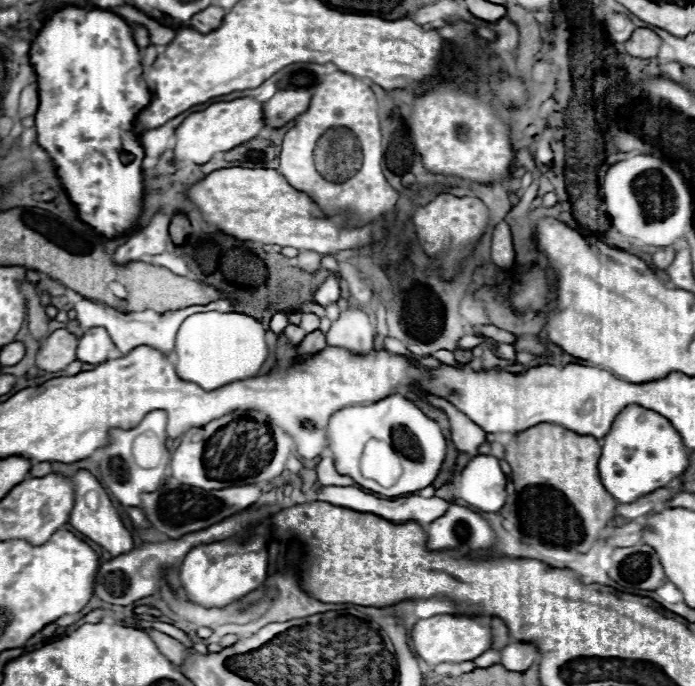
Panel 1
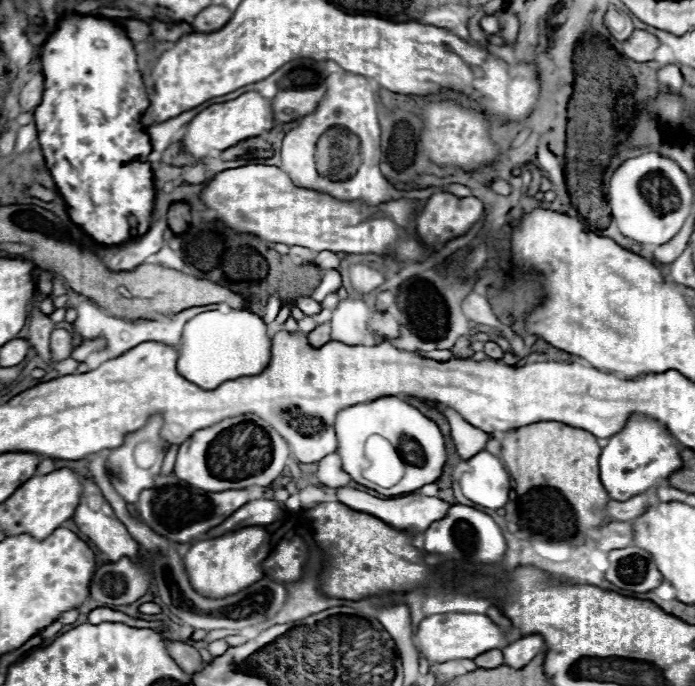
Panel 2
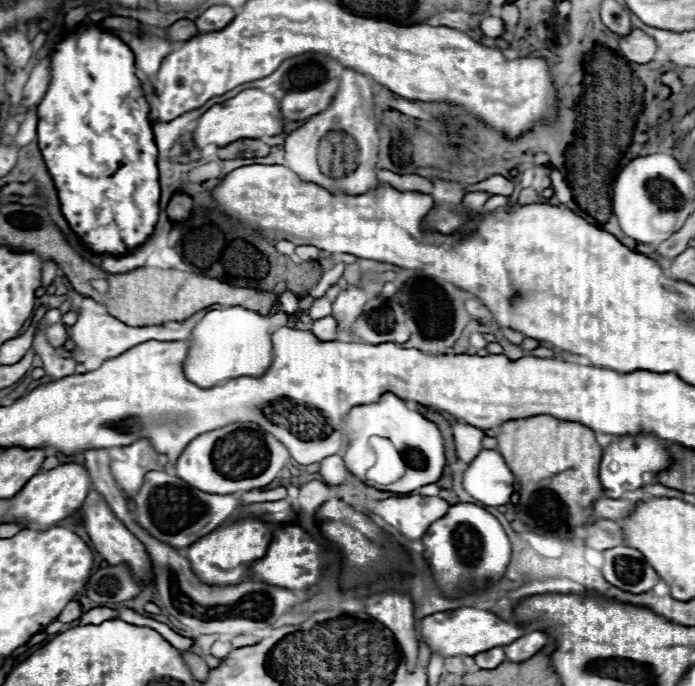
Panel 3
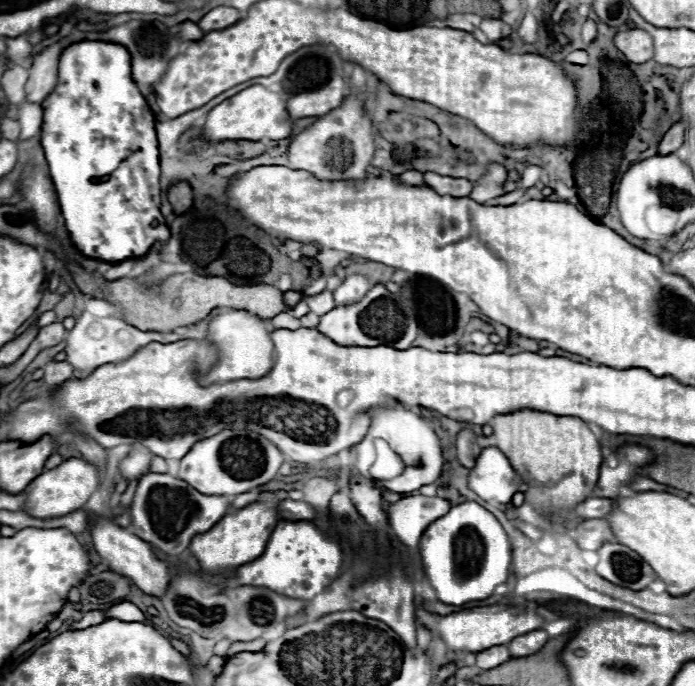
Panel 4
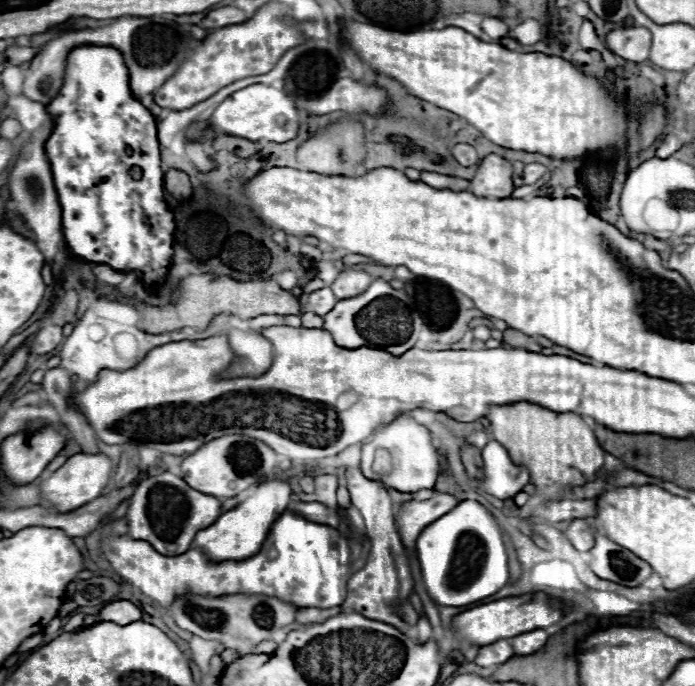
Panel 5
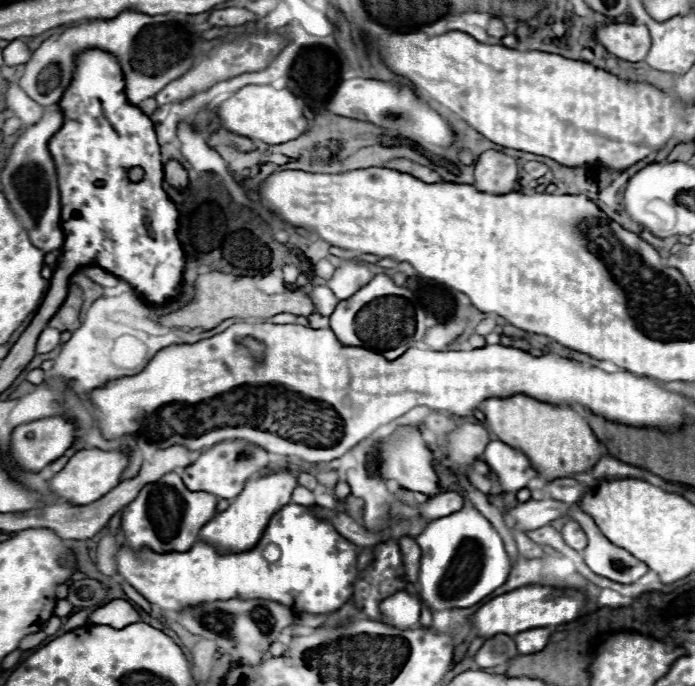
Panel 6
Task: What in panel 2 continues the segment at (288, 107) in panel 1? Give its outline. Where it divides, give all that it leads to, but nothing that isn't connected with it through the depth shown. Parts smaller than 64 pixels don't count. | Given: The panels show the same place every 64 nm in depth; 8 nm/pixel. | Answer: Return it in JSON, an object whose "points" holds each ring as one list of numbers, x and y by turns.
{"points":[[324,86,314,88,314,90,284,90,284,92,280,92,272,100,276,124,292,122,296,118,312,114,320,106,324,94,326,94]]}

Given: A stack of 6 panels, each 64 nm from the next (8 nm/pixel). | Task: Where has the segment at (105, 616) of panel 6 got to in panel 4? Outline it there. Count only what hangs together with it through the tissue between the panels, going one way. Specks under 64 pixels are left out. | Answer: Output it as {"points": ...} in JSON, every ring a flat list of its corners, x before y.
{"points":[[126,600,108,608,106,618,114,618,114,620,120,620,120,622,146,622,144,612,136,604,126,602]]}

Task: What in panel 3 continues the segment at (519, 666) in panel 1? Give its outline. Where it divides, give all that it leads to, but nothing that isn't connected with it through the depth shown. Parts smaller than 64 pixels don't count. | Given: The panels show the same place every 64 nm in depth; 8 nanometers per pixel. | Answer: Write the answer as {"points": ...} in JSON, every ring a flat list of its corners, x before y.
{"points":[[530,632,518,640,514,640,512,644,508,644,506,650,506,660,508,662,522,662,528,660,530,656,534,656,544,644,548,642,548,634,546,632]]}

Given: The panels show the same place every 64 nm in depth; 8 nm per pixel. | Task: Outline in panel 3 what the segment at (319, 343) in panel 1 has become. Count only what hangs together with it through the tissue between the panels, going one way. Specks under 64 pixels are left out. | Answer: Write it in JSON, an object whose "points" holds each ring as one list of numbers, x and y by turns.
{"points":[[330,314,330,316,322,318,322,320,316,320,314,326,312,326,312,332,314,332,320,340,324,340,324,342,328,342,328,340,338,340,340,326,338,326,336,316]]}

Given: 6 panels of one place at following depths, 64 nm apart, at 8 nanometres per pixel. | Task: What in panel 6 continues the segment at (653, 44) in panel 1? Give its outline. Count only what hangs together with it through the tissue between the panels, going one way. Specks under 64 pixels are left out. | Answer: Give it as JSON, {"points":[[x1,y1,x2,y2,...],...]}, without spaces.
{"points":[[602,24,594,28,594,38,610,54,626,60,640,62,648,54,648,28,644,24]]}

